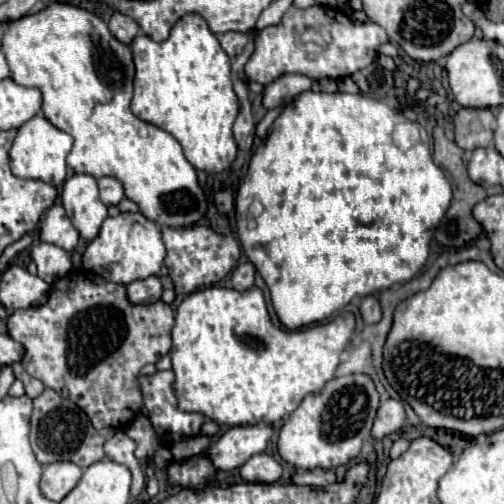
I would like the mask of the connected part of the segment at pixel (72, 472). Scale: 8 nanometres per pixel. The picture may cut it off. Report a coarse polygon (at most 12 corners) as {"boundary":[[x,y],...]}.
{"boundary":[[50,463],[40,477],[42,495],[58,503],[78,485],[82,469]]}

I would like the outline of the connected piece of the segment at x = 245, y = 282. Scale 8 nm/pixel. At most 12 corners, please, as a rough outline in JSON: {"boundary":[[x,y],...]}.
{"boundary":[[240,263],[230,281],[238,291],[254,285],[254,265]]}

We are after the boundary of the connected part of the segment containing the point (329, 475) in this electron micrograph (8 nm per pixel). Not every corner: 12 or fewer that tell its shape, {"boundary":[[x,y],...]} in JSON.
{"boundary":[[298,469],[292,477],[296,485],[324,487],[336,481],[332,469]]}

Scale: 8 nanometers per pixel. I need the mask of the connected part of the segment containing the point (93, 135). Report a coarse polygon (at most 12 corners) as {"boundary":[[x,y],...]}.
{"boundary":[[52,3],[2,51],[74,173],[118,177],[146,219],[206,217],[180,143],[130,113],[132,51]]}

